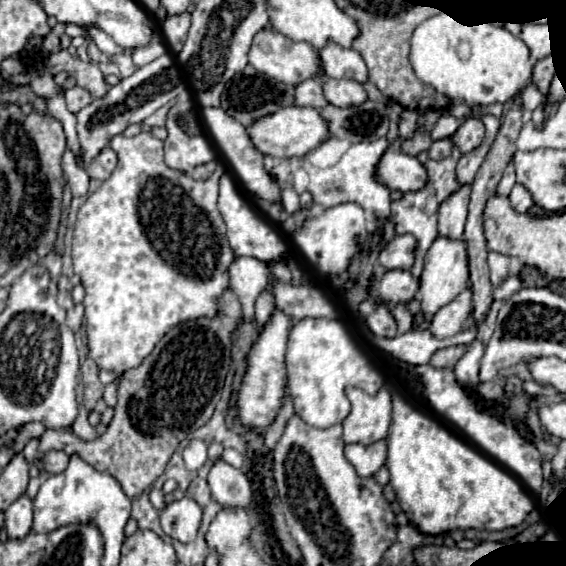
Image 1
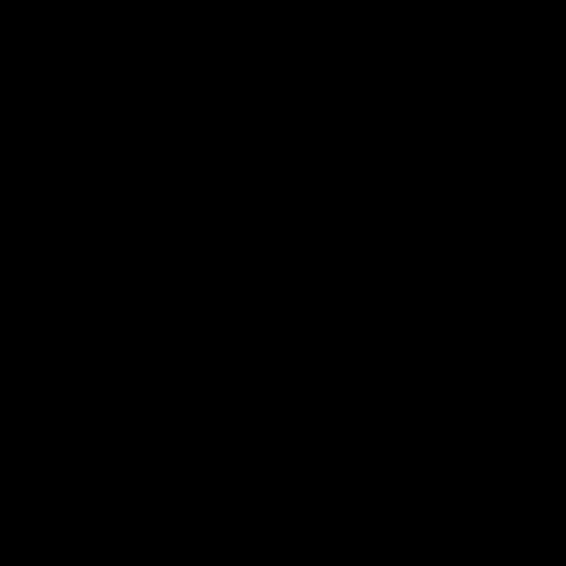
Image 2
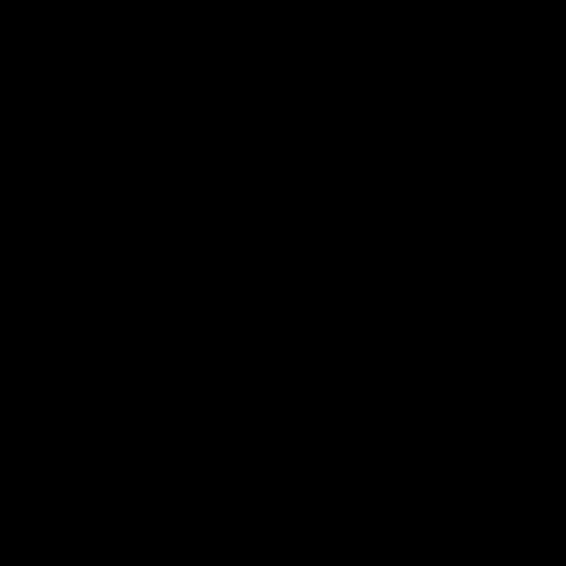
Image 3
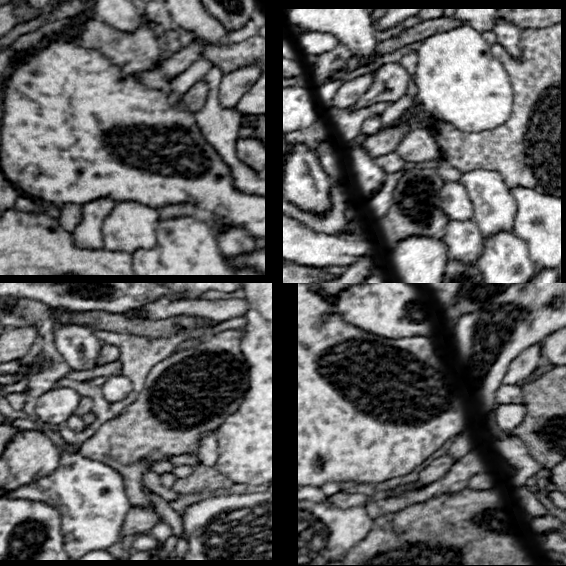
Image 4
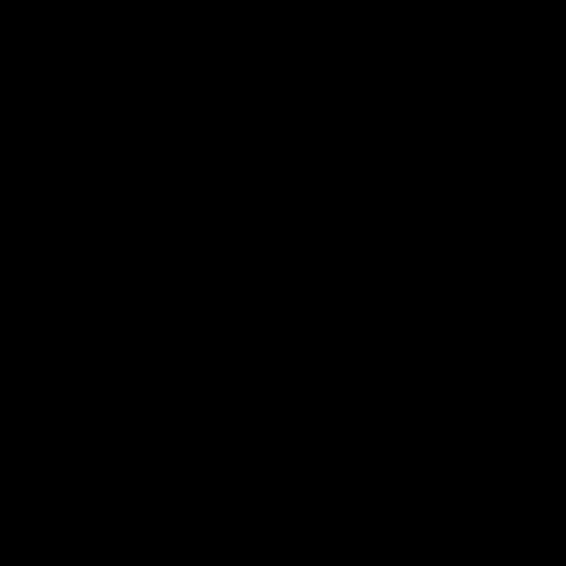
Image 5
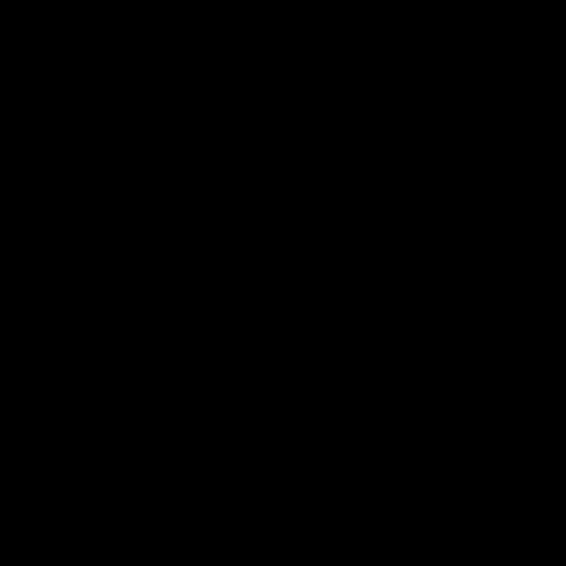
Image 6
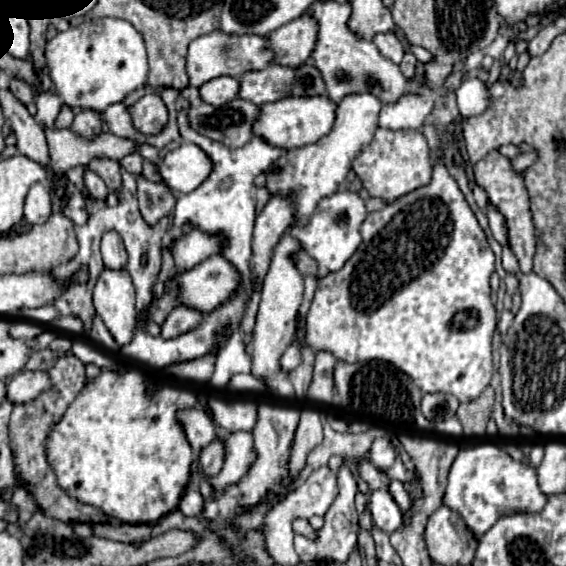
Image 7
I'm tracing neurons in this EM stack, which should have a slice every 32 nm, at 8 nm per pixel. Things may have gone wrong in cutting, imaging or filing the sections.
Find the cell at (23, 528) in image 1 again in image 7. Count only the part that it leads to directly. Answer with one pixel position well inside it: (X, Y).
(554, 472)

